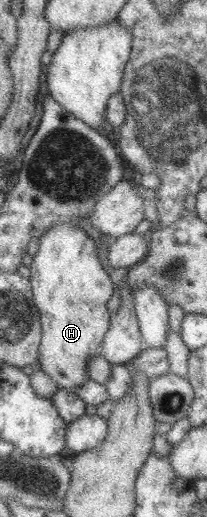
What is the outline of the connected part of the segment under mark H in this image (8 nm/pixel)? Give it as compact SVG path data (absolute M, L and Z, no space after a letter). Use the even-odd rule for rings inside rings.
M58 225L52 228L40 239L38 250L28 266L30 270L33 304L41 322L41 339L37 350L35 368L49 376L57 388L74 393L88 378L88 361L99 353L99 348L110 324L110 312L106 310L106 302L114 292L114 284L108 274L102 269L102 264L96 255L97 246L92 238L86 235L82 228L72 225Z

